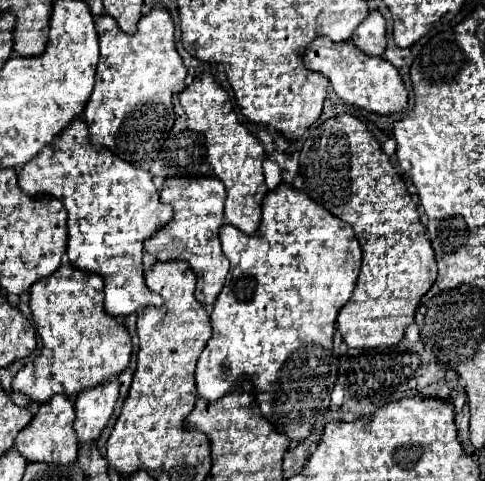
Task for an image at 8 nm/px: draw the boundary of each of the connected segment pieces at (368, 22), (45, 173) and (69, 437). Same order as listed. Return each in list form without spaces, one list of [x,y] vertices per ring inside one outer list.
[[[370,12],[368,18],[362,22],[362,26],[356,28],[352,34],[354,46],[358,46],[364,54],[370,56],[382,56],[386,50],[386,20],[382,14]]]
[[[74,120],[38,158],[28,162],[18,174],[18,184],[28,196],[52,196],[58,198],[68,212],[68,258],[70,264],[82,272],[94,272],[104,280],[104,310],[112,318],[126,318],[130,314],[140,314],[148,306],[160,308],[164,304],[162,296],[152,292],[144,282],[142,264],[142,244],[148,236],[154,236],[172,218],[172,208],[160,202],[158,190],[152,182],[152,174],[132,164],[120,160],[110,150],[96,148],[88,138],[88,128],[84,120]]]
[[[54,396],[50,402],[38,408],[38,414],[32,422],[16,436],[14,450],[22,454],[28,462],[46,462],[46,464],[74,464],[78,456],[78,440],[72,428],[74,422],[74,406],[66,396]]]

